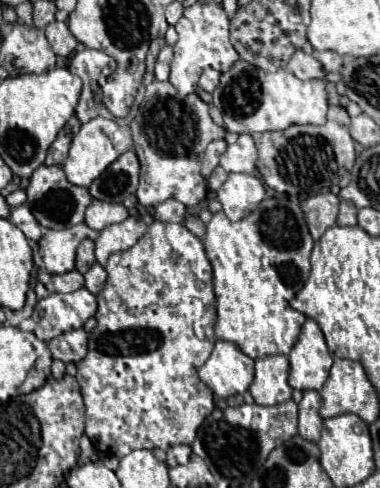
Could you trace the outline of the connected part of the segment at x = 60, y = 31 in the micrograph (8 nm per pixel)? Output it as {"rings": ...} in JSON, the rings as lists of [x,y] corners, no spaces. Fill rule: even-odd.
{"rings":[[[57,20],[51,22],[45,28],[45,36],[47,36],[53,52],[59,56],[71,56],[79,48],[79,42],[75,40],[75,36],[71,34],[71,30],[67,28],[65,22],[57,22]]]}

